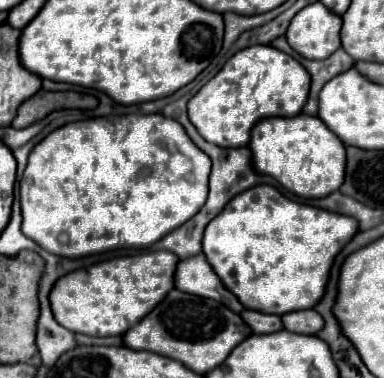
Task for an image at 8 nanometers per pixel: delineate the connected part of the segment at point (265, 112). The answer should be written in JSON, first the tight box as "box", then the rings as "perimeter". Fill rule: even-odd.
{"box":[188,44,310,148],"perimeter":[[[256,44],[236,52],[224,68],[206,82],[188,102],[190,122],[198,128],[204,140],[222,148],[240,148],[250,140],[250,128],[266,116],[300,114],[310,92],[308,70],[286,52]]]}

